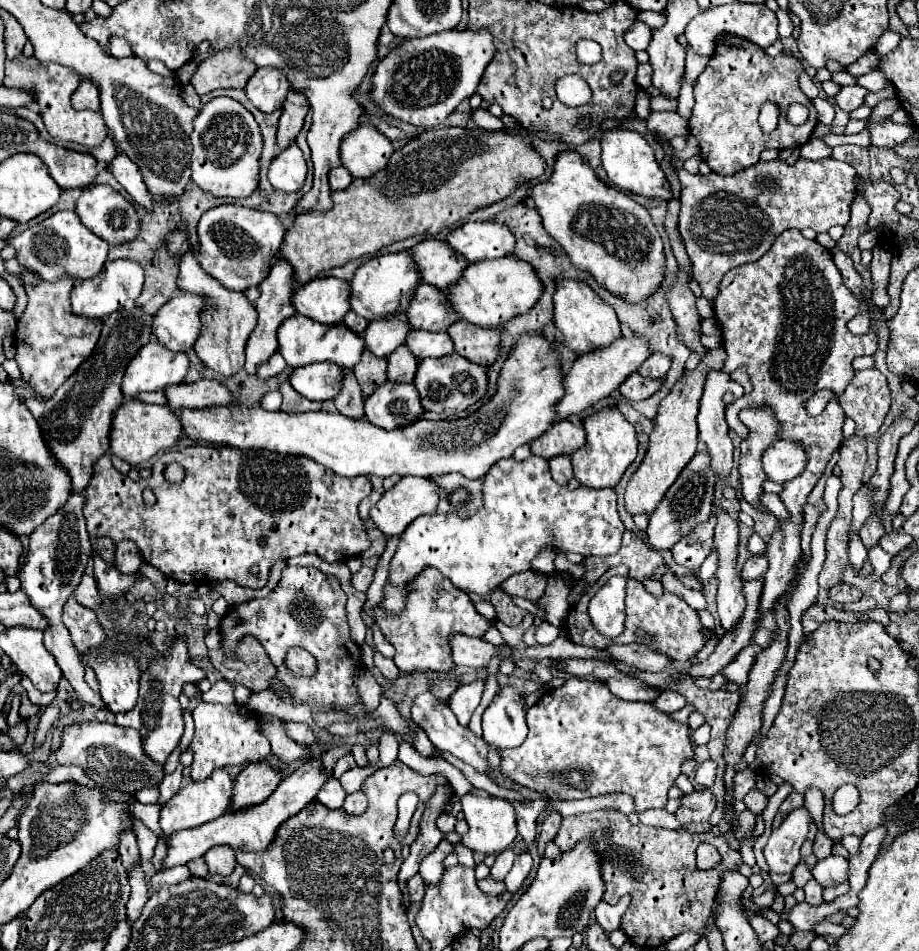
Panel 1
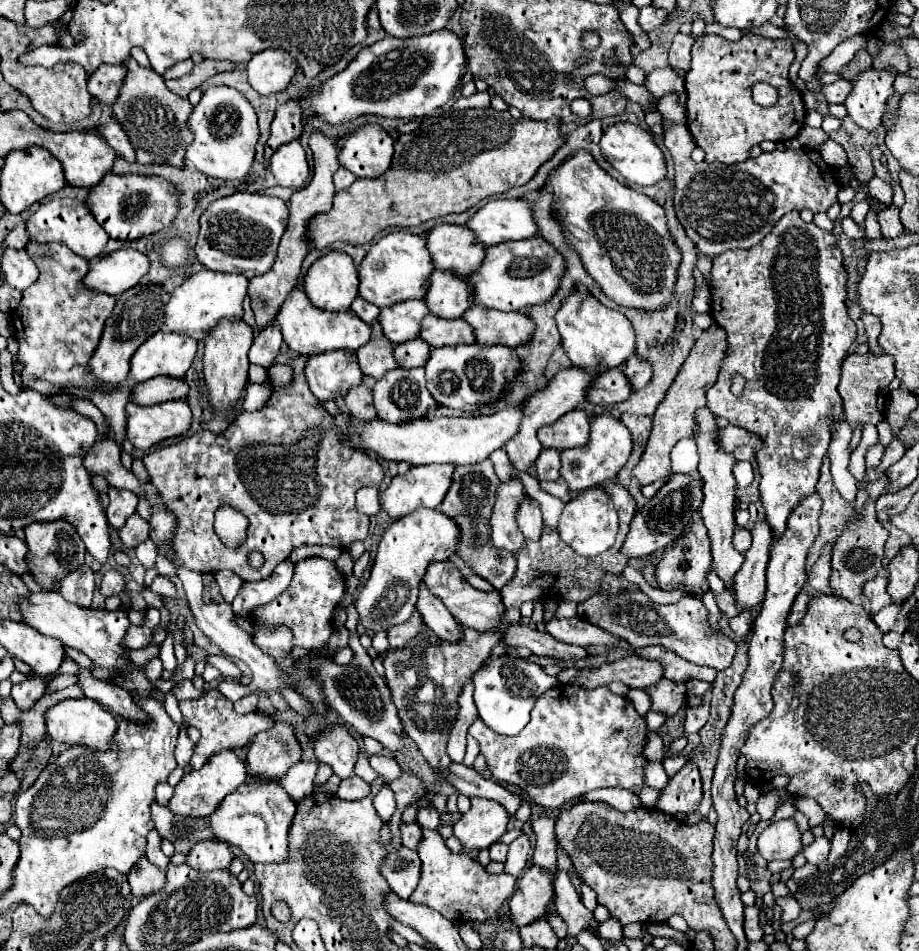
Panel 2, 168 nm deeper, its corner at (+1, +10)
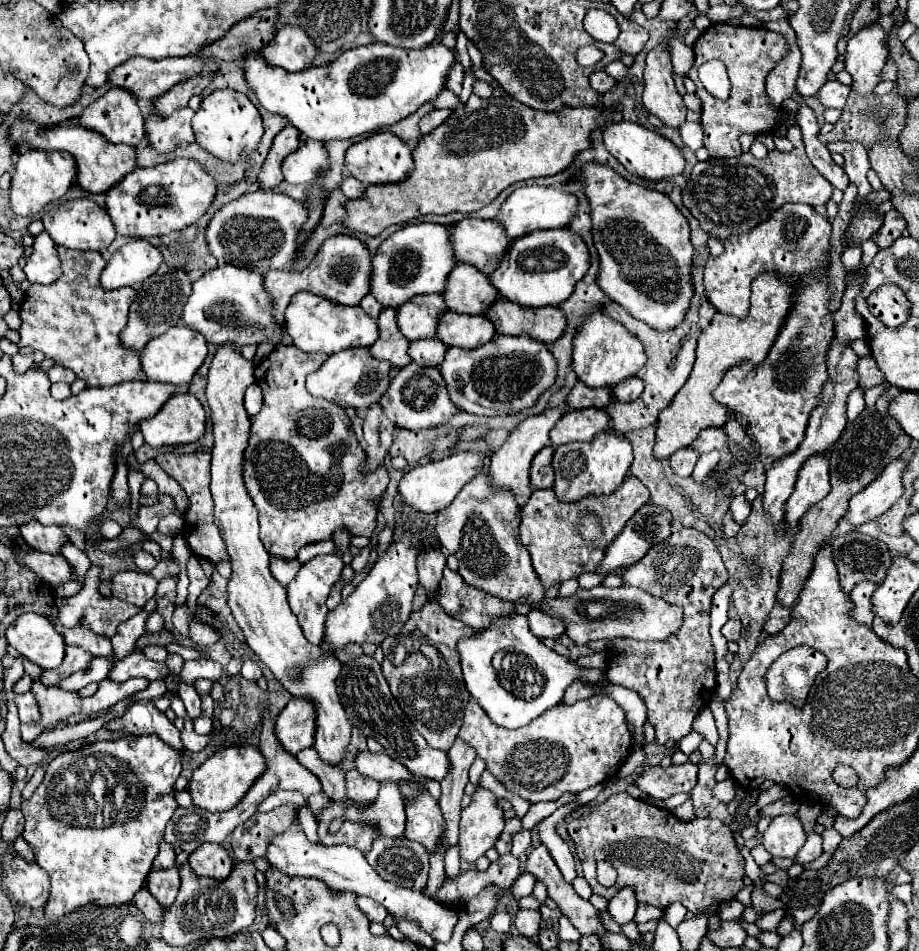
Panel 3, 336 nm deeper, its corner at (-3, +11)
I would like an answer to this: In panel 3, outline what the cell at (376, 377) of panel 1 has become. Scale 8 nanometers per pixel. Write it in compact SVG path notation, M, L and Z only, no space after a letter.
M392 307L382 309L382 313L378 317L378 327L380 327L380 337L370 347L370 353L378 359L390 361L392 367L408 365L412 361L408 355L410 341L400 333L400 329L396 325L396 309L392 309Z

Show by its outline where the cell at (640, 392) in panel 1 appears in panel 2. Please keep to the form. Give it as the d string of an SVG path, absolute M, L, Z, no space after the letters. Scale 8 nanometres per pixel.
M620 366L620 370L608 370L608 374L600 374L600 378L596 378L588 390L588 402L608 406L628 400L630 394L632 386L628 386L628 378L624 378L624 366Z

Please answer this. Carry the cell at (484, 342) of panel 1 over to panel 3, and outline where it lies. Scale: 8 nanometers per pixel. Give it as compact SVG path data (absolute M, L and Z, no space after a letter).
M508 299L496 301L486 313L484 313L496 327L498 335L530 335L542 343L554 343L564 335L566 329L566 317L560 313L560 307L520 307Z

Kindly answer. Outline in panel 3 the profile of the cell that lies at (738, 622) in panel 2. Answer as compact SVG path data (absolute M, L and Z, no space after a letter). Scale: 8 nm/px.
M728 621L724 627L722 627L722 635L728 639L728 641L738 641L740 639L740 621Z

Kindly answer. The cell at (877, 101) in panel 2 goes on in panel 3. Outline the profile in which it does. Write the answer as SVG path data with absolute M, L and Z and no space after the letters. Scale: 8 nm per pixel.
M870 23L862 27L856 35L848 39L846 49L846 71L852 75L852 89L860 95L870 93L880 81L880 71L888 57L886 33L880 23Z

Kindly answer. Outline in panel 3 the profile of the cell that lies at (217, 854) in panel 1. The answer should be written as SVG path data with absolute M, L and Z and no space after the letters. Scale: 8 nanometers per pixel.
M204 843L200 849L196 849L190 857L190 867L200 877L212 877L212 879L224 879L232 871L234 863L228 855L228 851L222 845Z

